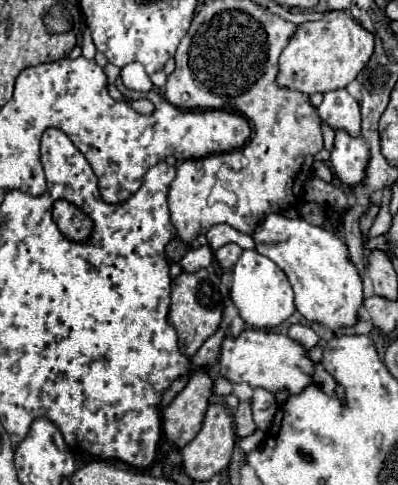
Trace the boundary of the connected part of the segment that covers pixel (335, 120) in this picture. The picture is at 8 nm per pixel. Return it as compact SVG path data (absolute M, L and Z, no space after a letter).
M347 90L327 92L319 106L321 120L333 130L345 130L351 136L361 134L361 112L359 104L349 96Z

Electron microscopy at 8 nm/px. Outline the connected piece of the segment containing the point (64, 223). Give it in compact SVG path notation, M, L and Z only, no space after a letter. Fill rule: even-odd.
M65 200L55 202L53 208L53 218L59 226L59 230L75 242L85 242L91 234L93 222L89 220L89 216L85 216L79 208L75 208L73 204L67 204Z

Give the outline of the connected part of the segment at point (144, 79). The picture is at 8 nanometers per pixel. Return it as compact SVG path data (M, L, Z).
M131 62L121 70L121 80L129 90L137 90L137 92L149 92L153 88L145 68L139 62Z

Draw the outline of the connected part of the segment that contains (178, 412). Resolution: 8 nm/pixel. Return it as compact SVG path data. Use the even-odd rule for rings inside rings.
M205 370L195 372L195 374L191 376L189 384L185 386L185 390L179 392L179 394L173 398L173 402L163 410L163 434L165 434L165 438L167 438L173 446L183 448L183 446L187 446L187 444L197 436L197 432L199 432L201 424L203 424L205 410L207 410L207 406L209 406L209 396L213 394L213 392L211 392L211 384L213 384L213 380L209 378L209 374L207 374Z

